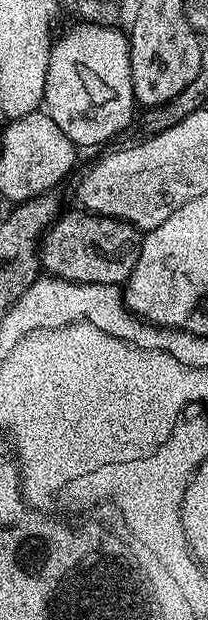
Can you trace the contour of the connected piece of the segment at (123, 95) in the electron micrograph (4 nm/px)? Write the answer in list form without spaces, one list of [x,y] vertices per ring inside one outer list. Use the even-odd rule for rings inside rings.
[[[83,24],[67,31],[50,47],[43,110],[78,149],[113,140],[133,120],[129,37],[117,28]]]

